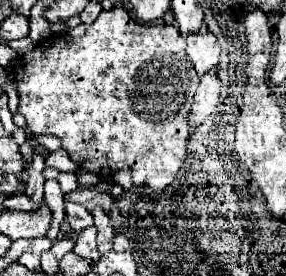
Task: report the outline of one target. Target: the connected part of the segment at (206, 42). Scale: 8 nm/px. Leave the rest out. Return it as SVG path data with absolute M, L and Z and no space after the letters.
M210 31L190 33L186 37L186 43L188 43L188 49L186 49L188 57L194 63L198 75L204 75L218 65L220 43L218 43L214 33L210 33Z

